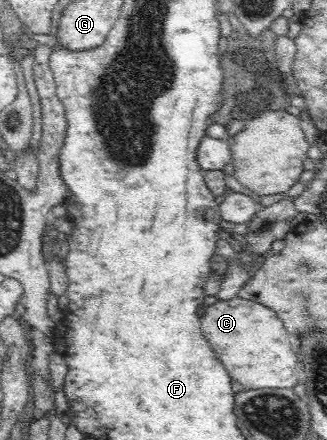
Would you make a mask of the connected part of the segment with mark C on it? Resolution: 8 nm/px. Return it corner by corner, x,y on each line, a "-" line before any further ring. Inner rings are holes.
238,296
229,300
207,300
198,318
206,343
211,347
217,360
223,364
231,380
237,381
243,389
293,388
299,382
296,376
297,357
289,341
290,334
282,320
269,307

